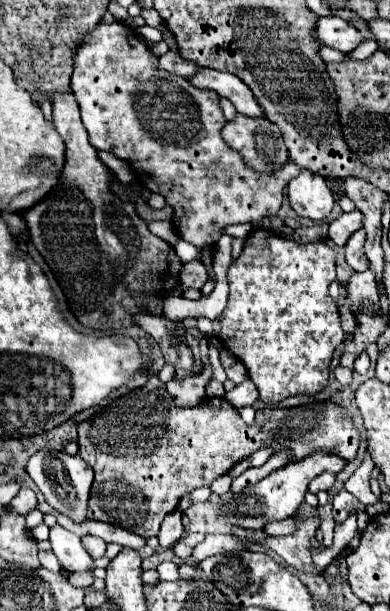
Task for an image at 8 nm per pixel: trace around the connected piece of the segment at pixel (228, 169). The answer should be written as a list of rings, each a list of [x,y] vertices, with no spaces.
[[[99,22],[95,30],[83,36],[73,56],[71,90],[81,108],[81,120],[89,132],[91,146],[127,160],[133,170],[137,170],[139,182],[151,192],[161,194],[175,210],[173,226],[177,234],[197,248],[213,246],[221,236],[221,228],[229,224],[255,224],[265,216],[277,214],[279,194],[283,194],[287,182],[295,178],[301,168],[293,160],[287,160],[275,172],[253,170],[243,156],[221,138],[225,116],[219,108],[219,96],[211,90],[195,88],[189,78],[163,72],[157,68],[157,62],[159,58],[123,22]]]

